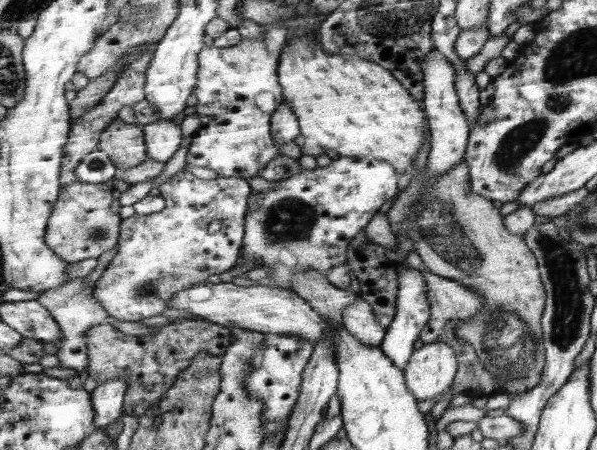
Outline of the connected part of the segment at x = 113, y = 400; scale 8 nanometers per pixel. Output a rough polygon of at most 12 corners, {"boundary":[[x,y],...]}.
{"boundary":[[124,378],[93,390],[95,429],[125,415],[128,384]]}

